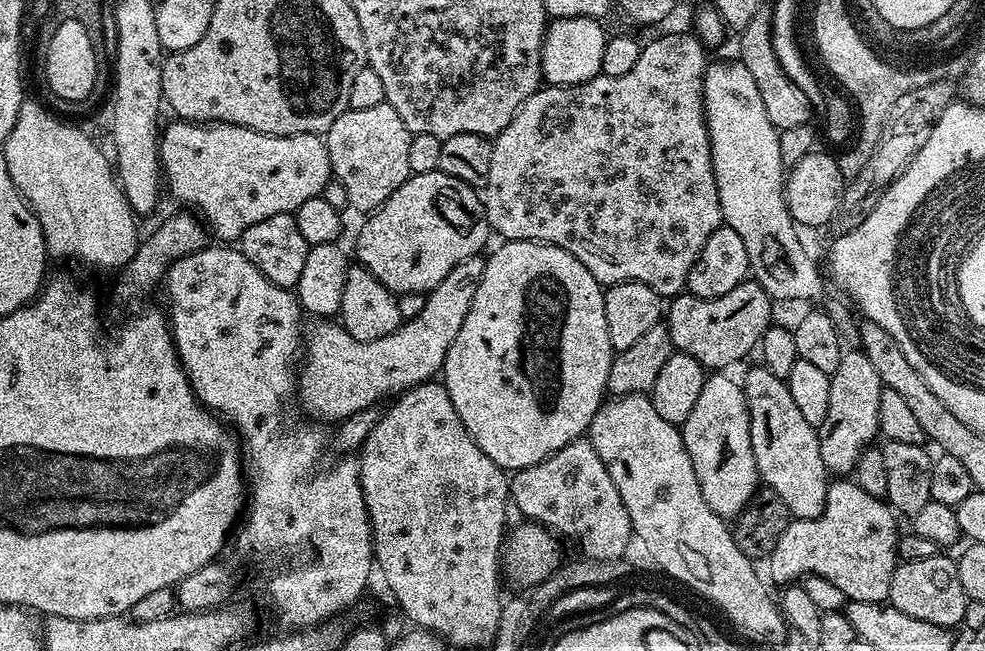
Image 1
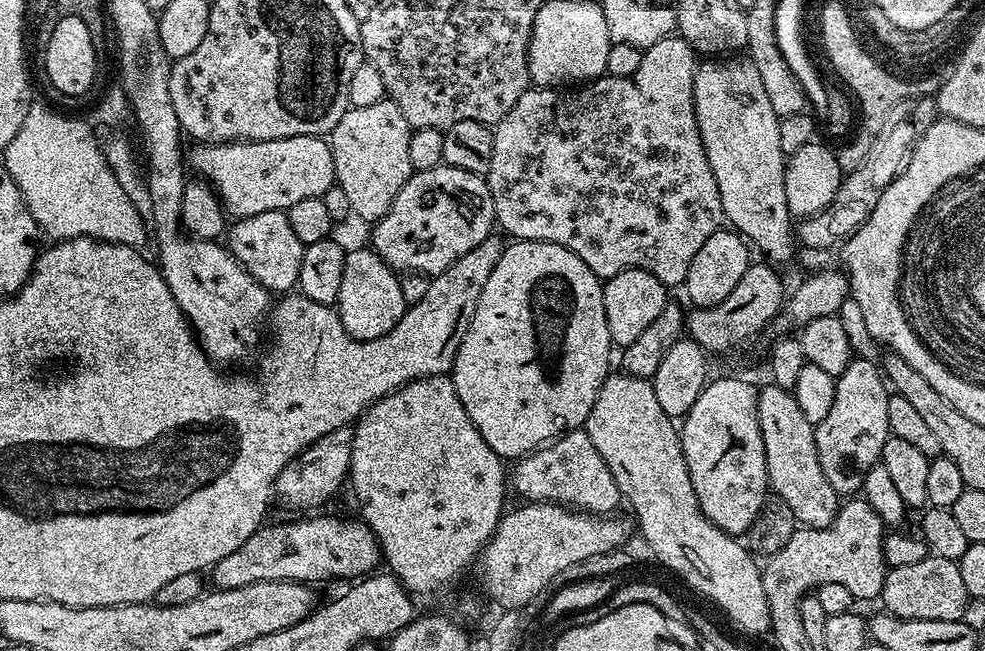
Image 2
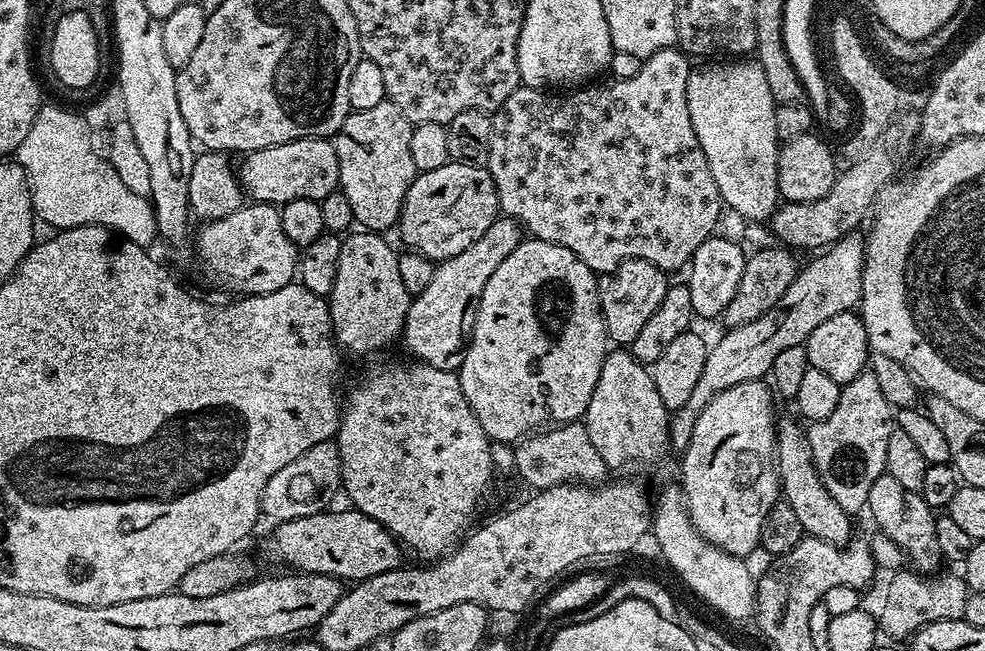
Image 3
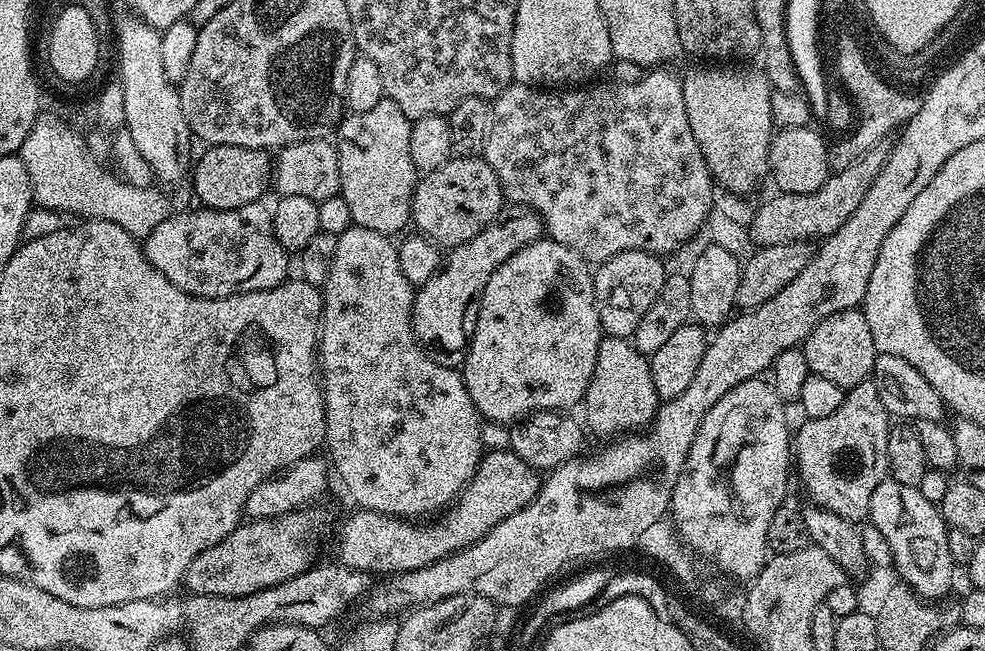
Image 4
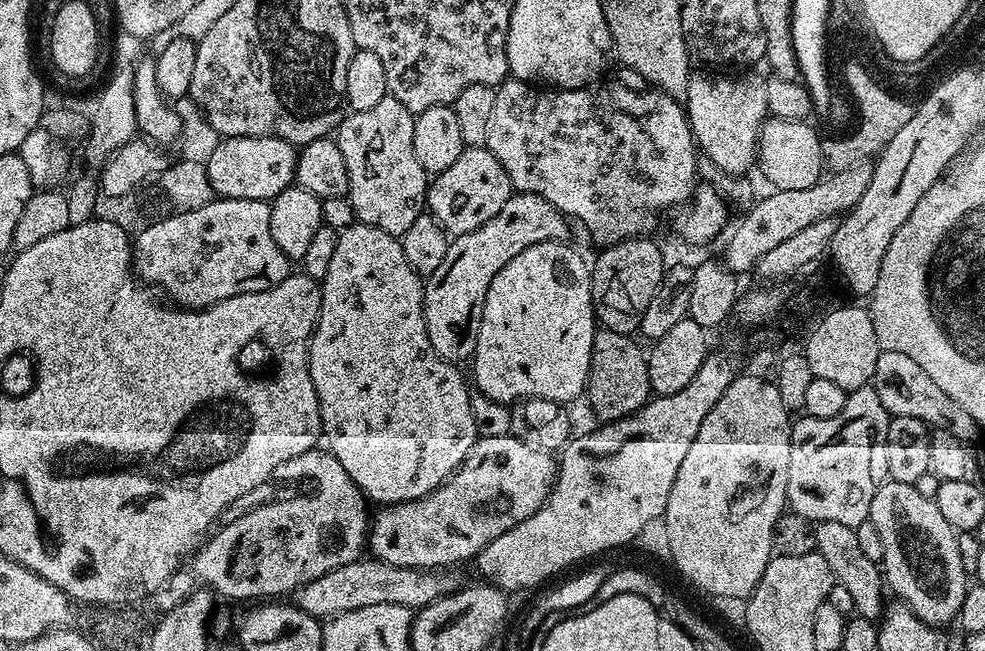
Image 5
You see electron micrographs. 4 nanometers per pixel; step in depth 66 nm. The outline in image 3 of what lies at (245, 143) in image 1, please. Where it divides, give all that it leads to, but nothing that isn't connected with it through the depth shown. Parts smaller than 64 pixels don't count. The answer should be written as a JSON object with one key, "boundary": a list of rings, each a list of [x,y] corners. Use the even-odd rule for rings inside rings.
{"boundary":[[[328,138],[295,140],[249,152],[238,164],[240,187],[253,201],[283,206],[298,198],[324,200],[340,187],[336,145]]]}

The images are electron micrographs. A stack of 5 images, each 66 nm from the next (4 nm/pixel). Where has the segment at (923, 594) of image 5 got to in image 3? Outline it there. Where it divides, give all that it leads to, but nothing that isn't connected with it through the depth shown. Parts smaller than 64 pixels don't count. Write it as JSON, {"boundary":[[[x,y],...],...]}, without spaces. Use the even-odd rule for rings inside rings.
{"boundary":[[[887,474],[880,476],[870,486],[868,503],[866,505],[867,515],[872,515],[875,527],[884,532],[905,554],[907,563],[917,572],[932,574],[942,564],[942,557],[938,550],[938,536],[934,534],[936,516],[934,510],[918,492],[906,490],[906,486],[898,486],[897,480]]]}

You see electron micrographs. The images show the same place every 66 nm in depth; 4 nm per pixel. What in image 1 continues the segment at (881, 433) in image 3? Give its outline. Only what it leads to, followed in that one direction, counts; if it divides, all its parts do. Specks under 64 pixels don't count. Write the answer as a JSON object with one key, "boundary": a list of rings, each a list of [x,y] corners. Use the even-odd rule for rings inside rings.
{"boundary":[[[862,350],[845,351],[838,362],[838,370],[830,375],[830,407],[826,418],[818,425],[822,462],[832,474],[848,474],[853,471],[858,458],[877,439],[878,402],[882,398],[884,384],[874,371],[870,358]]]}

